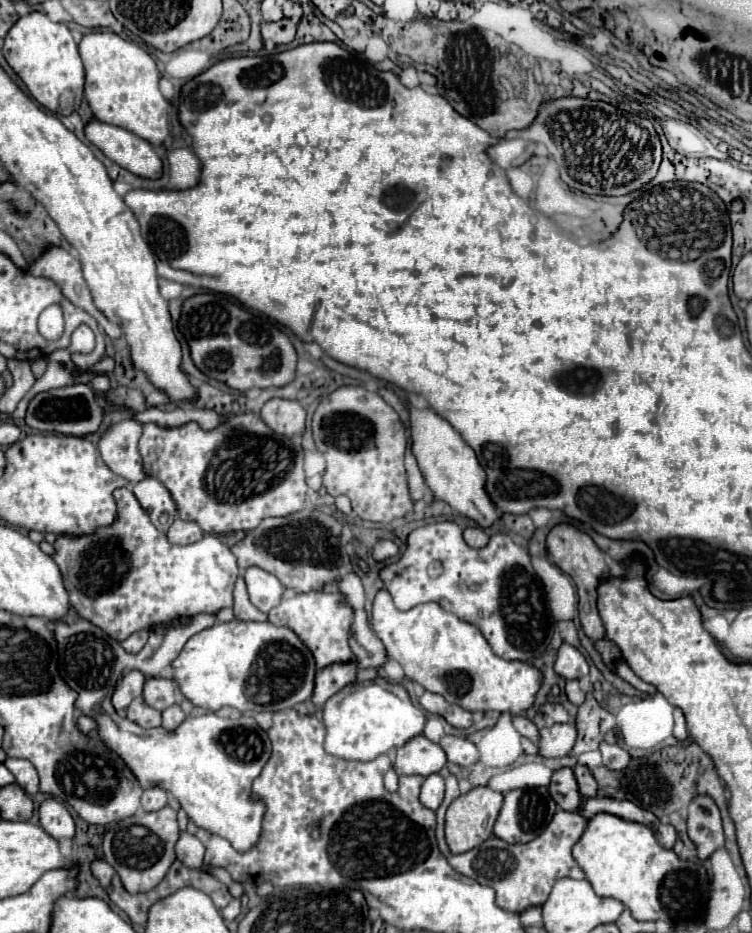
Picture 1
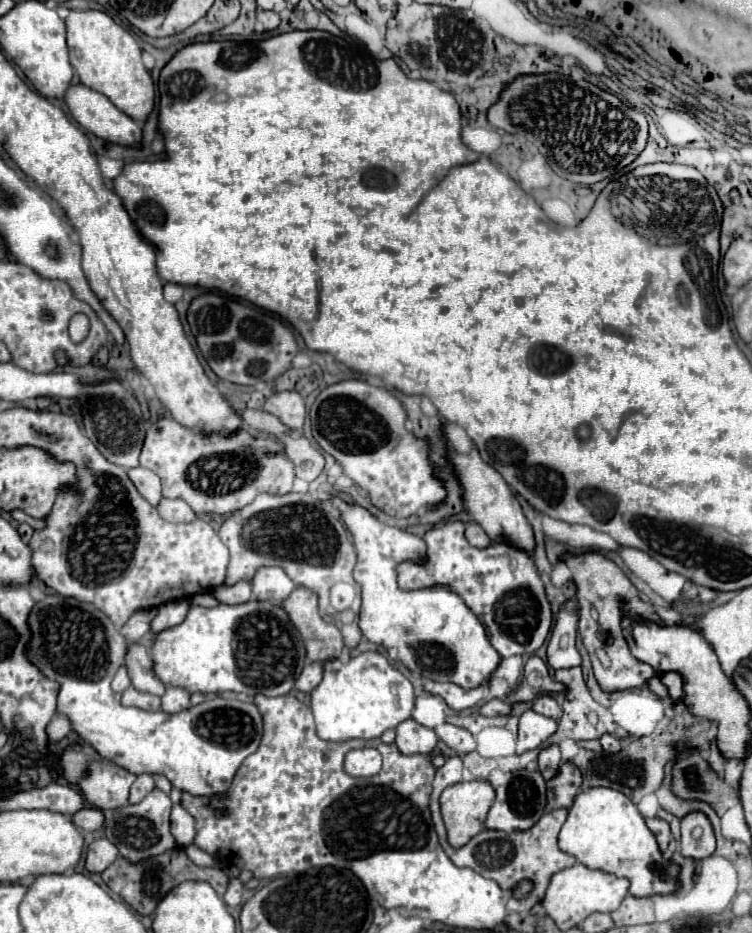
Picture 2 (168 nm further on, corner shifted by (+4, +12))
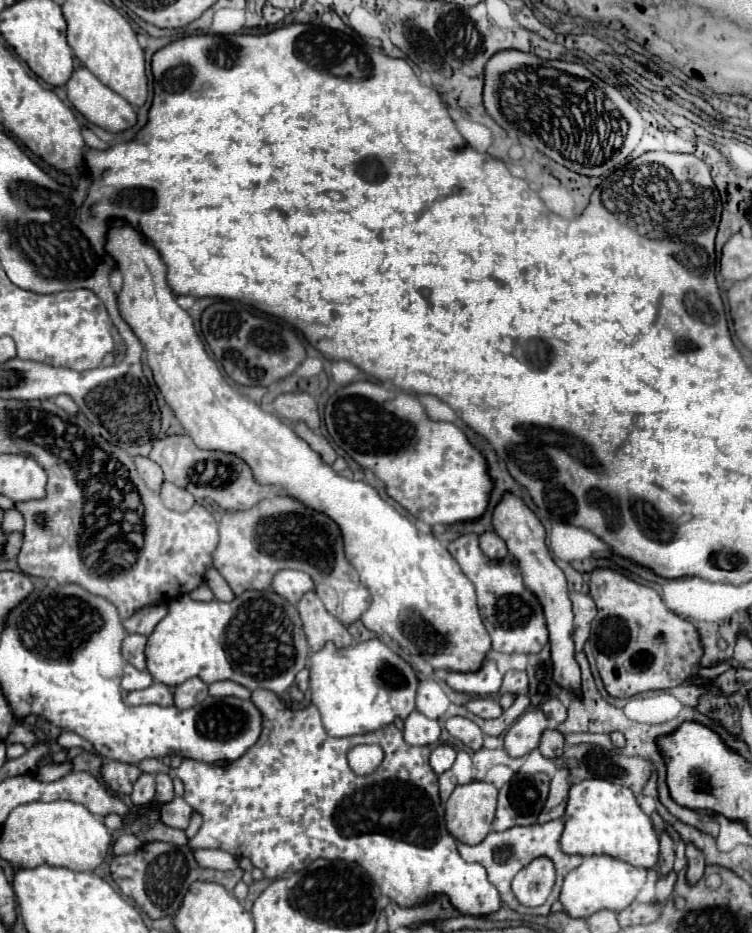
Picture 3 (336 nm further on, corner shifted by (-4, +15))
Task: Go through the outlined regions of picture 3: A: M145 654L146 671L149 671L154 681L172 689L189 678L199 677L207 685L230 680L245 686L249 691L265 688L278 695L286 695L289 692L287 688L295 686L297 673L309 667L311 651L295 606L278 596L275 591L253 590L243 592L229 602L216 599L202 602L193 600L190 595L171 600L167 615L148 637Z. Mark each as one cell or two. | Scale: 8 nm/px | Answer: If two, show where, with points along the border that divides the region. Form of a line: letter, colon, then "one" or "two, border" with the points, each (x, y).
A: one

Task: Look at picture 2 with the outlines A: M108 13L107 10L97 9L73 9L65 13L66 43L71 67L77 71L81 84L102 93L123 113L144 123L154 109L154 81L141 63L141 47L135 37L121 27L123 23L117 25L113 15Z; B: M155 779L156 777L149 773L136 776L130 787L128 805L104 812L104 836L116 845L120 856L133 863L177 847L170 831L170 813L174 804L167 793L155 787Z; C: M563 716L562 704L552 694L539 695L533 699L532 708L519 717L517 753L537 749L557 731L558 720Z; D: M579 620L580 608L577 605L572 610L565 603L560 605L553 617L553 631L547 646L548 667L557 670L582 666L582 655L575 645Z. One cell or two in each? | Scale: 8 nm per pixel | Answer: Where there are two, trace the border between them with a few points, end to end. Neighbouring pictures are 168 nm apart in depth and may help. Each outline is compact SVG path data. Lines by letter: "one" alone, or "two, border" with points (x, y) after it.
A: one
B: two, border (155, 788), (140, 801), (128, 804)
C: two, border (531, 708), (544, 714), (557, 720)
D: one

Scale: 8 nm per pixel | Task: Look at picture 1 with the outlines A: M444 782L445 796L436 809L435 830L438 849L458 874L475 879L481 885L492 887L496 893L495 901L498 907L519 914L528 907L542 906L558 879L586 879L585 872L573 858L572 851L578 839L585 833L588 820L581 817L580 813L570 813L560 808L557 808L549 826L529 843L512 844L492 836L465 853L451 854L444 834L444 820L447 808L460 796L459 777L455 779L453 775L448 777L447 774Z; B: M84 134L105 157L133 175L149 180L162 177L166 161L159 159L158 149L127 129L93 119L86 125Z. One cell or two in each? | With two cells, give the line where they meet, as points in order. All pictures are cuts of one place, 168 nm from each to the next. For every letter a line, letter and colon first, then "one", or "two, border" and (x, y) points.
A: one
B: one

